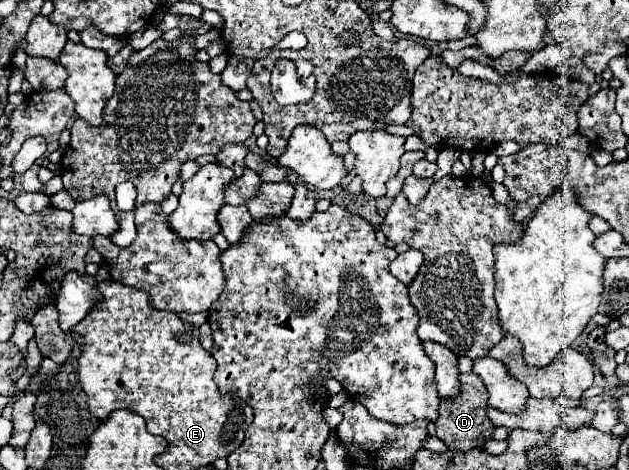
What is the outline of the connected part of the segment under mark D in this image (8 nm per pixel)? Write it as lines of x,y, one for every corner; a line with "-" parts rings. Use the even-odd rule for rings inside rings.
473,372
459,374
461,390
455,398
441,400
439,404
439,418
435,422
437,436
449,446
449,450
471,450
471,448
481,448
491,436
493,436
493,426
487,418
485,406
487,406
487,390
481,378

